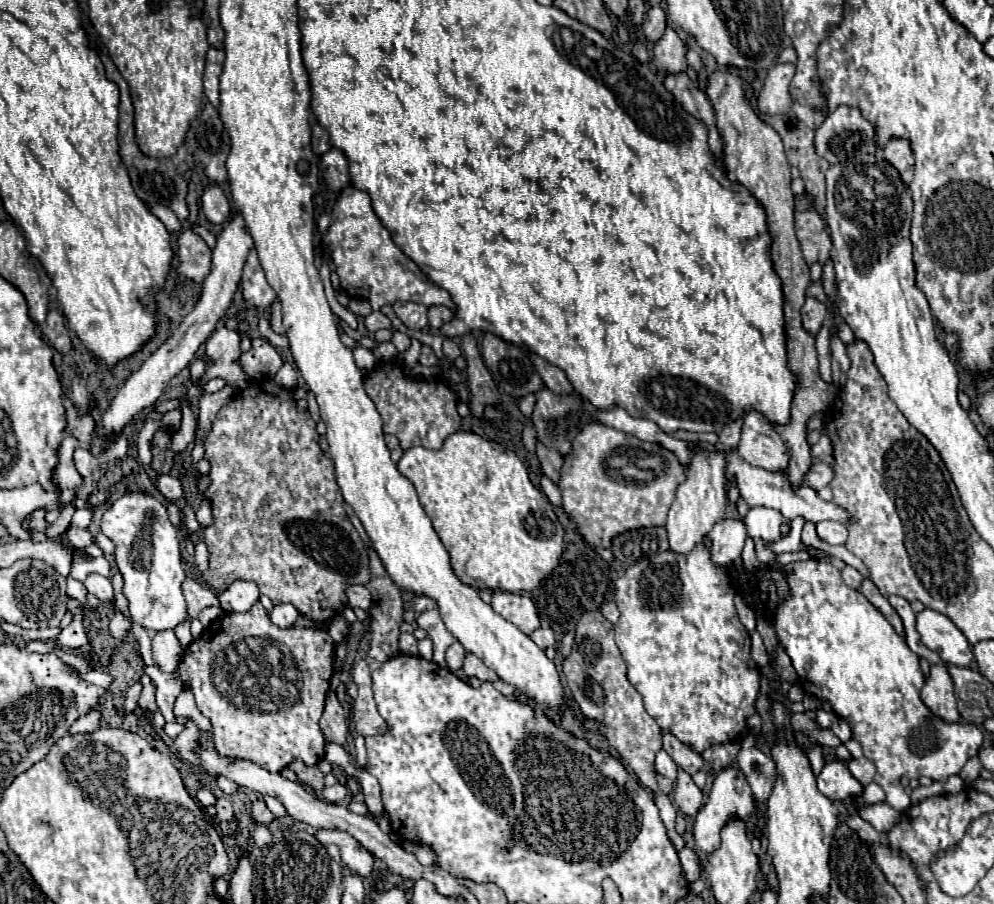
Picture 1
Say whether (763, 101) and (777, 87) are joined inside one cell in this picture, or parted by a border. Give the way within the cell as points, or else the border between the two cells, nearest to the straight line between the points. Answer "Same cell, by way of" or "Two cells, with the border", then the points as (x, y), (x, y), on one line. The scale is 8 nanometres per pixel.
Same cell, by way of (770, 95)

